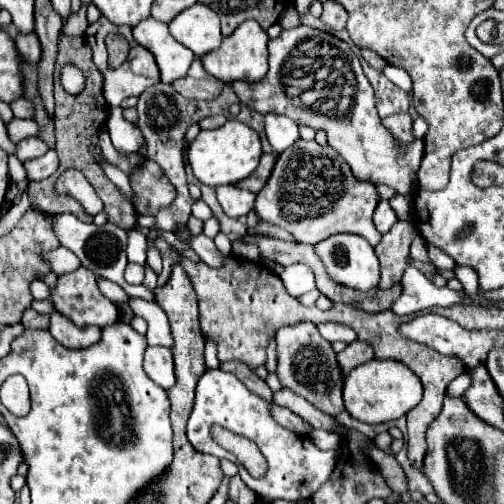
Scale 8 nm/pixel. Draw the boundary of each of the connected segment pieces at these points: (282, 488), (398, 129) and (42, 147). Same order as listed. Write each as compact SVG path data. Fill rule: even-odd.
M219 369L205 371L205 375L199 379L197 385L197 397L195 407L187 423L187 437L191 445L201 451L209 453L219 459L229 459L239 467L239 477L247 487L251 487L257 495L265 499L265 503L273 503L277 499L285 501L299 501L299 499L311 499L311 495L331 477L333 467L337 465L339 449L335 451L321 451L309 437L301 437L293 431L285 431L269 411L269 401L261 399L259 395L253 395L233 373L225 373ZM213 425L221 425L223 429L251 439L263 457L267 459L267 473L261 479L255 479L247 473L247 469L237 461L233 453L223 449L213 437L211 429Z
M397 113L383 119L383 125L393 133L393 137L401 143L411 143L413 137L413 119L409 113Z
M33 137L33 139L23 139L21 143L17 143L17 157L19 157L21 161L27 161L27 159L31 159L31 157L41 157L41 155L47 153L47 151L49 151L47 143L45 143L43 139L37 139L37 137Z

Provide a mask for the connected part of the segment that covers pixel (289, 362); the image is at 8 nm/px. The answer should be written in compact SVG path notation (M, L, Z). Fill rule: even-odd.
M309 321L295 325L285 325L275 335L277 341L277 375L283 387L305 397L319 411L337 417L345 411L343 405L343 377L337 363L337 353L331 349L331 343L321 339L317 327Z

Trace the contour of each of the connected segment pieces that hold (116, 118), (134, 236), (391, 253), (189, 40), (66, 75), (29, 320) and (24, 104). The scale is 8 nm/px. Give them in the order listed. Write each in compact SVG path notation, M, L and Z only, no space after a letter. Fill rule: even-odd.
M111 107L111 111L109 111L107 127L111 127L109 129L111 141L125 155L137 153L137 149L145 145L145 139L141 135L141 131L121 115L121 111L123 111L121 107Z
M135 229L129 231L127 257L129 257L129 263L139 263L139 265L145 265L145 259L147 259L147 239Z
M413 219L397 221L379 241L375 247L377 259L381 265L381 279L379 287L389 289L403 277L405 265L409 261L409 245L419 235L417 223Z
M195 3L193 7L181 11L181 15L169 23L169 31L179 43L189 47L195 57L203 57L207 53L199 49L217 49L223 39L217 13L203 3Z
M69 65L69 67L63 67L61 83L63 83L65 91L69 91L69 93L75 95L75 93L79 93L79 91L83 89L83 85L85 85L85 75L83 75L77 67Z
M27 309L23 313L23 319L21 323L27 327L27 329L47 329L49 327L49 317L51 315L43 315L43 313L37 313L33 309Z
M17 99L11 103L11 109L15 113L15 117L21 117L21 119L33 119L35 115L35 107L29 99Z

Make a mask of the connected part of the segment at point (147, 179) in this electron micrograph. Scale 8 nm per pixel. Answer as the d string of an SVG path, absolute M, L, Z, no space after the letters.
M145 161L131 175L129 183L133 189L133 205L137 215L153 215L161 207L169 205L175 197L175 189L169 187L169 181L161 173L161 167L153 161Z

